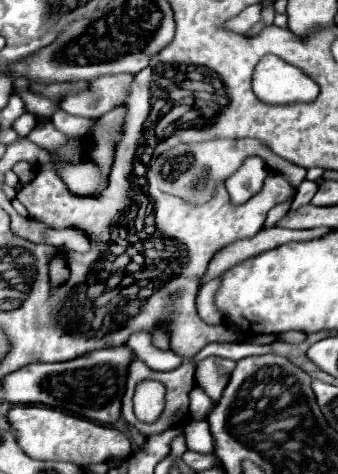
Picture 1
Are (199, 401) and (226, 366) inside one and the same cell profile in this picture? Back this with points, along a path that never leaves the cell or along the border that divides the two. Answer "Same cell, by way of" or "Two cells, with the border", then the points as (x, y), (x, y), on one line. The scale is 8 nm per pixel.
Two cells, with the border (195, 386), (201, 387), (206, 392), (206, 395), (210, 397), (214, 404)

